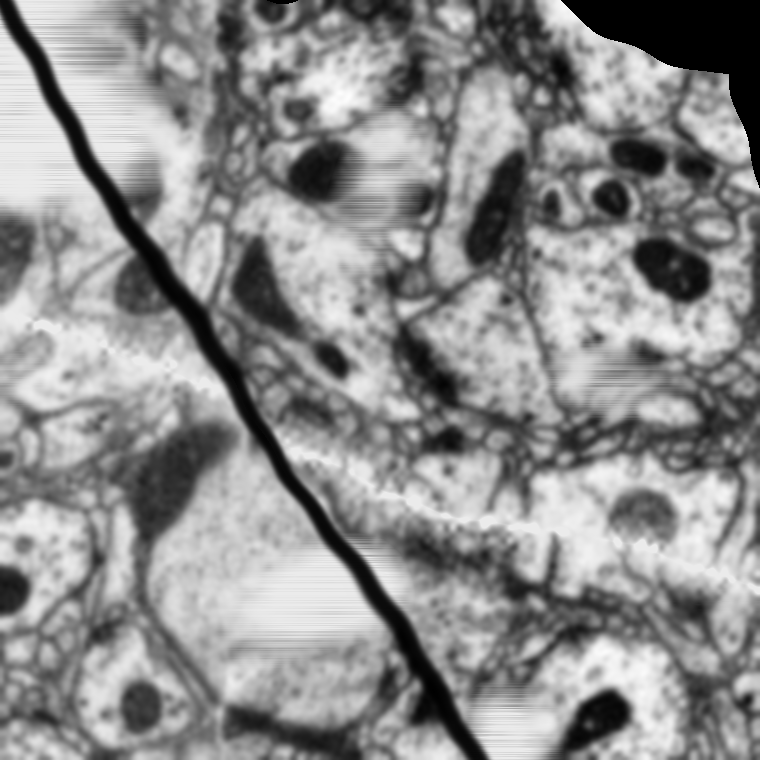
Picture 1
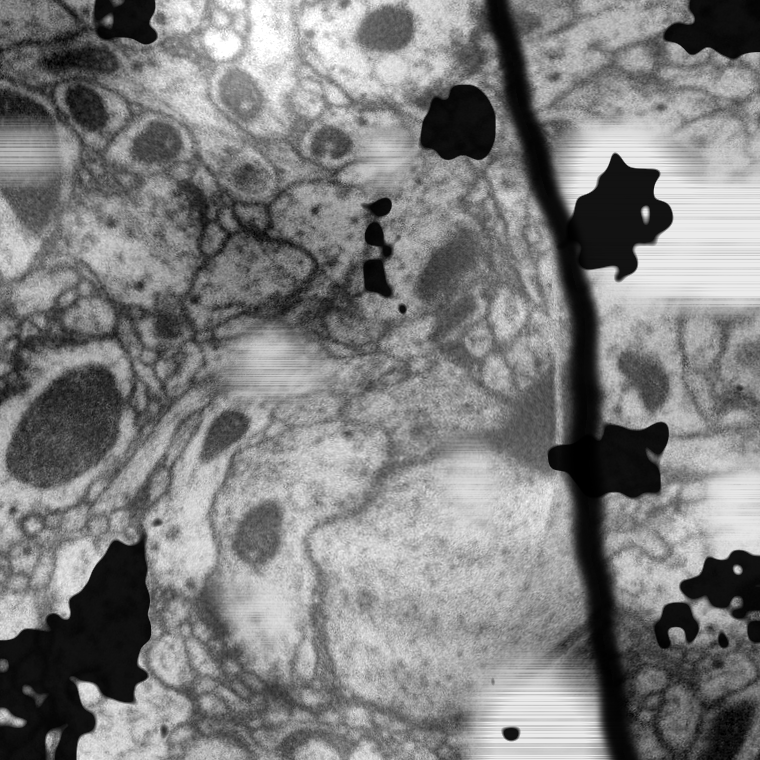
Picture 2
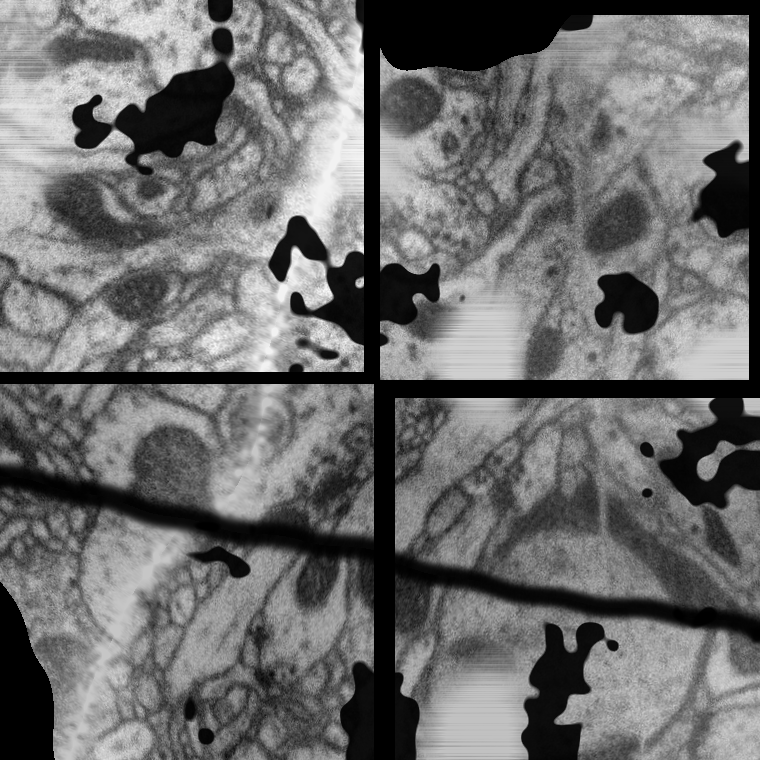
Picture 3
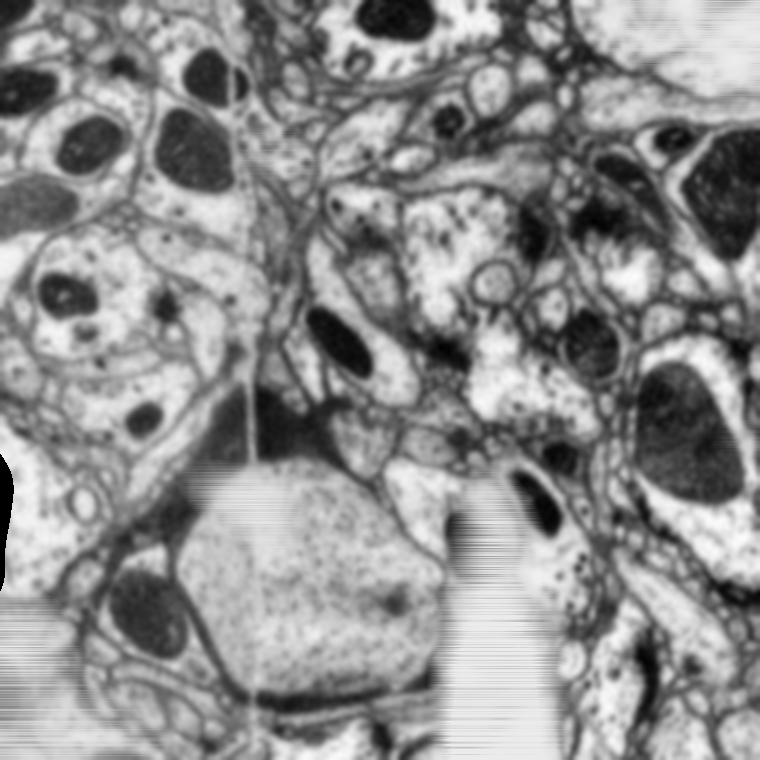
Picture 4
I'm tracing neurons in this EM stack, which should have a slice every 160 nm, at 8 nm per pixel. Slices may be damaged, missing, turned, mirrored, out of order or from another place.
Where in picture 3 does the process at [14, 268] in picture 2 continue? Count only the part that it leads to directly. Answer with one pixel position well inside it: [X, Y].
[62, 230]

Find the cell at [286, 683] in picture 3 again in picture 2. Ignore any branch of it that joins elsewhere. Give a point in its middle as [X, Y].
[176, 524]

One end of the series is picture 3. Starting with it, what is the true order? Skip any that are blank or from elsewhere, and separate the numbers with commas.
3, 4, 2, 1

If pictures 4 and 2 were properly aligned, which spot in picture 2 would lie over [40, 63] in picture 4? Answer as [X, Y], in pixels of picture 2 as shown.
[739, 98]

